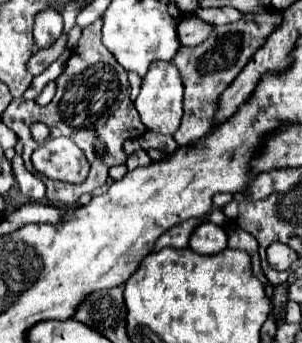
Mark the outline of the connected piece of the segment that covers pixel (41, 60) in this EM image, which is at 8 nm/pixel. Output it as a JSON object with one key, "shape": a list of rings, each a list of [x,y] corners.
{"shape":[[[62,34],[56,44],[52,44],[52,46],[46,48],[46,50],[38,50],[38,52],[28,60],[28,72],[30,72],[32,76],[42,74],[54,60],[58,60],[58,56],[60,56],[64,50],[66,50],[66,36]]]}

